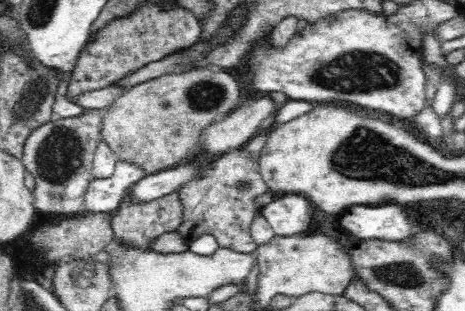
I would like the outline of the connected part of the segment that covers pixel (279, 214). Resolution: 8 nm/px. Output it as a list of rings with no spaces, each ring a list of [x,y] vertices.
[[[284,193],[261,211],[275,236],[303,234],[313,221],[314,205],[299,193]]]

